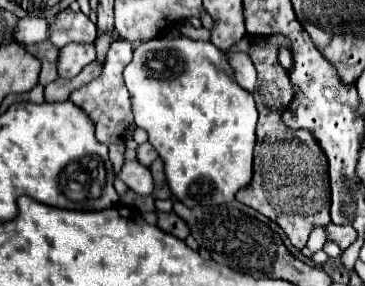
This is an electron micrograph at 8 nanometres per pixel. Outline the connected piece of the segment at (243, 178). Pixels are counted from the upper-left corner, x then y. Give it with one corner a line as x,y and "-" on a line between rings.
155,37
151,41
145,41
141,45
135,47
133,51
133,61
125,67
125,85
129,89
129,93
133,95
133,115
135,115
135,125
145,129
149,135
149,143
157,149
159,157
165,161
165,175
169,181
169,187
173,191
173,195
187,207
195,207
195,205
223,205
229,203
235,193
245,187
247,181
251,181
253,175
253,145
255,145
255,125
257,125
257,109
255,109
255,101
253,95
249,91
243,91
237,83
235,83
235,75
229,63
229,57
219,51
215,45
211,45
209,41
193,41
187,37

